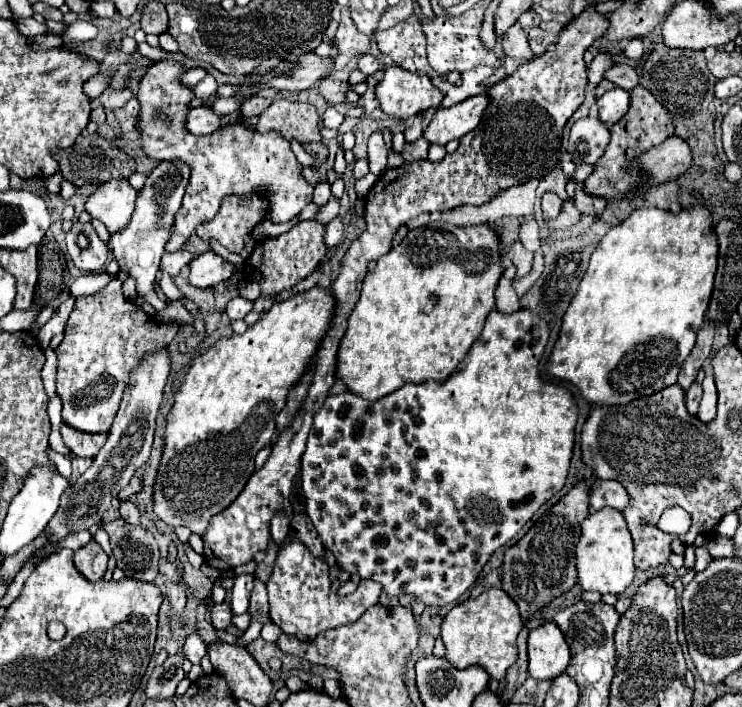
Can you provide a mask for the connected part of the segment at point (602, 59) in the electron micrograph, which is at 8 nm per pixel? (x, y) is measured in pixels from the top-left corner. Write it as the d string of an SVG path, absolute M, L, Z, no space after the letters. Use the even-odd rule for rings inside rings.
M599 52L595 58L593 58L593 62L591 62L591 66L589 66L589 82L591 84L599 84L601 80L603 80L603 74L609 70L609 66L613 66L615 62L613 62L613 56L611 56L611 52Z

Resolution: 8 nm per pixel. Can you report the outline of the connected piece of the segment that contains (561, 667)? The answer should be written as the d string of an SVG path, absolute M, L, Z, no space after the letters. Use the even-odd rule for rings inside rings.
M555 622L529 632L529 674L535 680L553 680L565 672L571 660L569 646Z

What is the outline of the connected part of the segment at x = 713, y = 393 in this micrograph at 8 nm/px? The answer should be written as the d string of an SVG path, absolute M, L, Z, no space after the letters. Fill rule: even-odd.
M707 374L703 380L703 398L699 404L697 418L701 422L711 422L715 418L715 412L717 412L717 386L715 386L713 376Z

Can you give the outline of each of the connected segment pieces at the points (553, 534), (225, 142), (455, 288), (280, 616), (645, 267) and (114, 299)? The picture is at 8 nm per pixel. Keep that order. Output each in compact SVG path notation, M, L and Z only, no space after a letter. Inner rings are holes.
M579 480L555 506L551 506L529 532L511 548L505 550L503 560L503 588L521 610L521 618L529 620L553 598L569 592L577 584L575 546L581 538L581 522L589 516L591 486Z
M165 60L153 64L143 78L139 80L139 90L137 90L137 100L139 100L139 116L137 116L137 132L139 132L139 146L143 152L153 158L153 160L183 160L191 168L191 178L187 184L187 194L183 198L181 210L177 212L175 226L173 226L173 236L169 238L167 252L177 252L185 246L185 242L195 234L199 224L205 224L213 218L213 214L219 212L221 200L229 194L237 196L263 196L265 202L269 202L267 210L267 220L271 222L289 222L293 216L297 216L313 198L313 186L303 178L303 164L295 158L289 142L281 132L269 130L265 134L257 132L251 128L243 118L237 120L235 124L223 126L215 130L213 134L205 136L195 136L187 130L187 112L191 110L191 100L195 98L193 88L183 86L181 76L187 72L187 68L175 60Z
M433 220L423 228L415 228L409 230L409 234L405 236L405 240L395 246L389 254L381 256L377 260L377 266L373 272L369 272L365 276L363 282L363 290L361 290L361 298L355 306L355 310L349 316L349 328L345 332L345 338L341 340L341 350L339 350L339 372L337 376L341 380L345 380L349 392L353 394L361 394L367 400L377 400L389 392L395 392L397 388L401 388L407 382L425 382L425 380L447 380L453 370L457 368L457 364L467 356L467 352L471 350L471 346L475 344L475 340L479 338L485 318L489 316L489 312L495 308L495 290L499 284L499 278L503 276L503 264L501 264L501 242L497 238L497 230L491 224L475 224L475 226L457 226L451 222L441 222L441 220Z
M287 536L273 564L273 574L267 582L267 594L269 594L271 620L283 632L299 640L313 640L319 632L355 622L367 608L375 606L379 602L381 584L373 580L361 580L355 592L339 598L337 592L331 588L327 562L315 560L313 554L309 554L309 550L305 550L305 546L297 542L297 538ZM297 594L301 594L299 600Z
M639 208L635 210L629 218L625 218L621 224L617 224L615 228L611 228L603 240L599 242L599 246L595 248L595 252L591 254L591 262L589 268L585 272L585 276L581 278L579 290L573 296L573 302L569 304L565 316L563 316L563 324L561 324L561 332L559 338L551 350L551 356L545 364L547 376L561 380L561 382L569 382L573 386L577 386L579 394L583 396L583 400L587 400L593 408L595 406L621 406L621 404L629 404L637 398L643 396L651 396L671 384L677 382L679 370L685 362L685 358L691 354L693 344L695 344L695 334L699 330L699 326L703 324L707 306L709 306L709 298L713 292L713 278L715 278L715 270L717 270L717 236L711 228L711 214L705 208L683 208L679 216L667 212L667 210L659 210L659 208Z
M113 278L103 290L91 296L77 298L65 328L65 338L55 350L59 358L57 392L63 400L63 422L91 434L107 432L109 422L113 422L113 414L117 414L117 406L121 404L121 394L125 392L125 386L129 386L129 374L143 362L147 354L167 348L177 330L177 324L157 324L133 300L127 300L121 292L121 278Z

